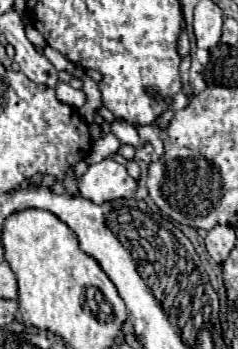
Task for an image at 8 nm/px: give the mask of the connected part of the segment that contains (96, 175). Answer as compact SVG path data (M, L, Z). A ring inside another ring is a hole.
M103 159L101 163L91 165L79 185L79 193L99 205L113 199L131 199L135 189L137 181L113 159Z

